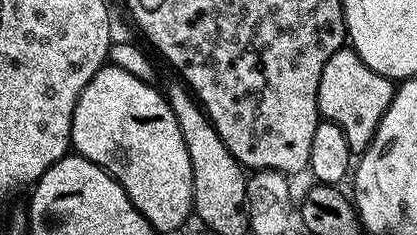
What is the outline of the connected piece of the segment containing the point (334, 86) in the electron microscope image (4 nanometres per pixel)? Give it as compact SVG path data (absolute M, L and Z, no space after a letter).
M343 48L334 53L328 64L324 64L324 73L320 75L318 113L325 121L334 122L341 128L351 151L359 155L366 151L384 112L388 112L395 89L391 79L380 72L372 72L354 49Z

